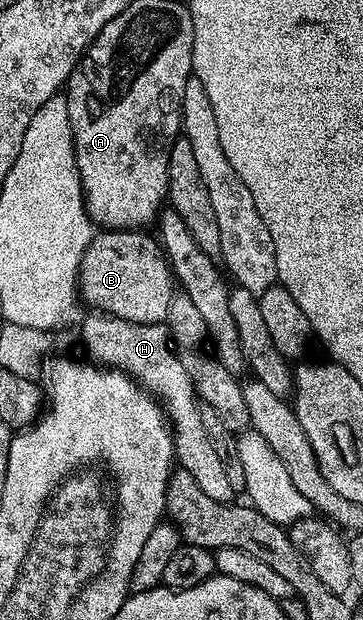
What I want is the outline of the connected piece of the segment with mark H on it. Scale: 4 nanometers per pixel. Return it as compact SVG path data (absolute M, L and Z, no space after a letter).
M105 312L87 313L80 323L80 329L82 342L91 354L89 357L97 365L129 374L139 386L149 390L160 400L172 427L174 450L181 469L188 471L192 480L196 480L196 484L200 484L201 490L212 496L212 500L234 502L236 488L226 471L227 463L222 462L209 432L206 431L206 422L202 419L203 407L195 395L194 382L182 359L172 349L169 329L161 322L140 324Z

